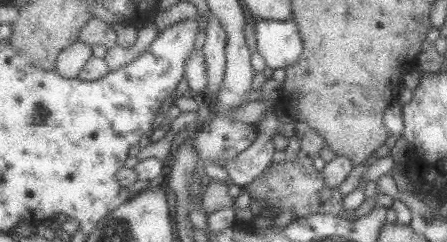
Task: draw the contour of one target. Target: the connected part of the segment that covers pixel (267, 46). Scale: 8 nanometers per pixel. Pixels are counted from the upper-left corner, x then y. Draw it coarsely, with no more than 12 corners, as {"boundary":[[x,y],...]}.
{"boundary":[[295,19],[259,20],[258,51],[274,70],[303,56]]}

